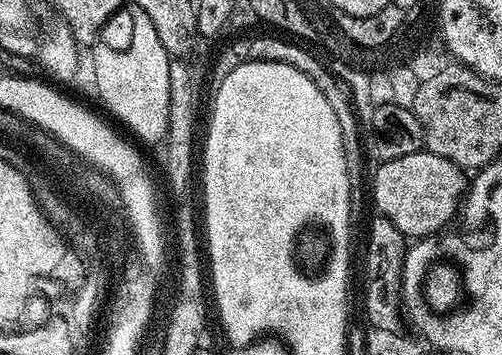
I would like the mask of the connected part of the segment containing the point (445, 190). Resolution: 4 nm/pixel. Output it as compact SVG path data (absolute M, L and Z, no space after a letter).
M424 150L415 154L403 154L394 160L378 163L377 173L371 176L371 204L377 207L380 215L386 216L396 228L407 238L435 236L448 229L458 219L461 202L467 191L466 169L459 167L447 158L439 158L439 154L431 154Z

